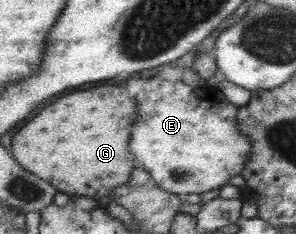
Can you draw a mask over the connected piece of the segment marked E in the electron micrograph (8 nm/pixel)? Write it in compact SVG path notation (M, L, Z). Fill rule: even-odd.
M158 76L147 79L145 87L135 95L139 99L139 123L135 123L135 135L131 135L131 151L135 151L135 167L147 167L147 171L163 191L172 194L205 193L227 185L227 182L243 172L250 153L247 137L235 129L238 107L228 103L221 92L209 85L196 88L181 80L170 82Z

